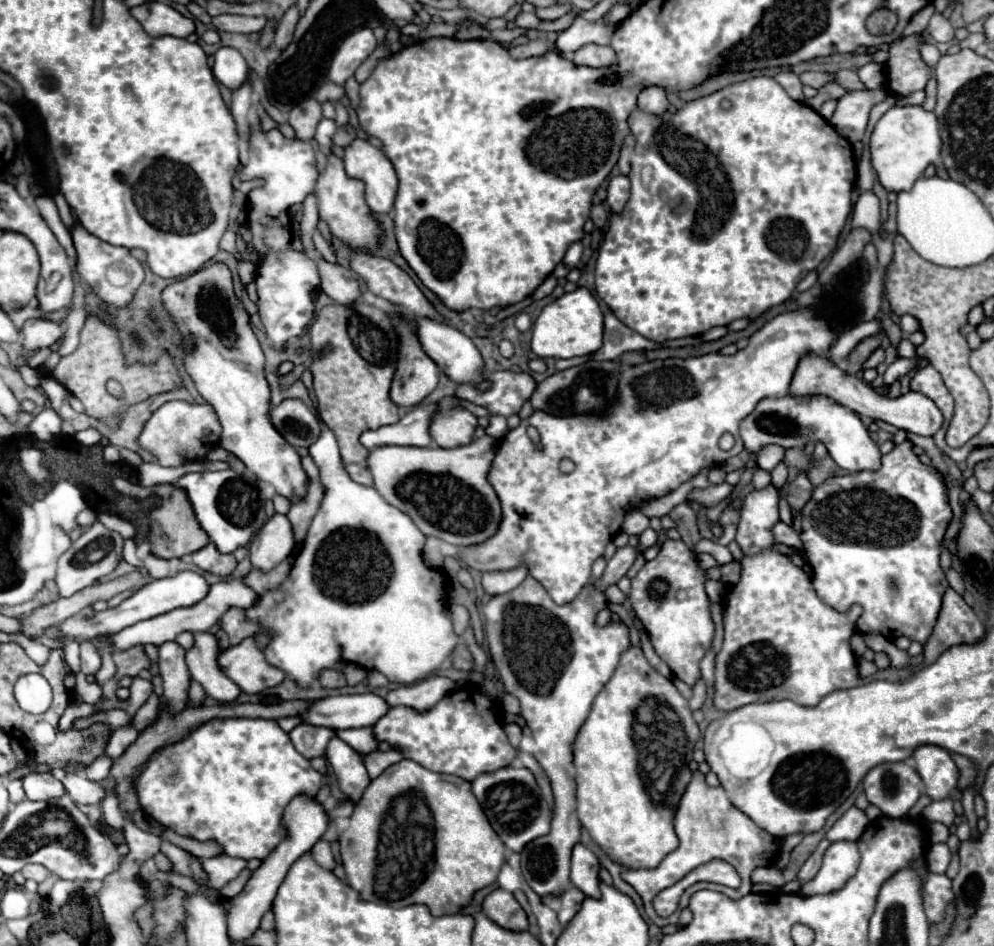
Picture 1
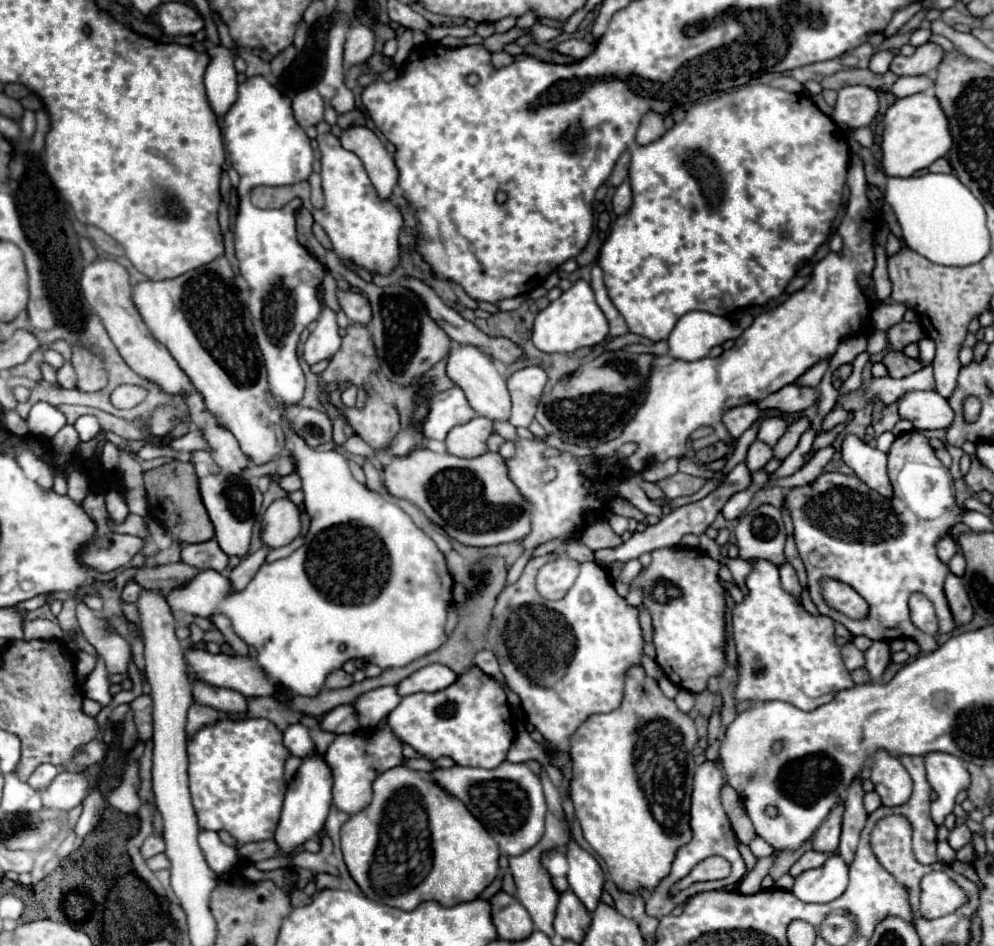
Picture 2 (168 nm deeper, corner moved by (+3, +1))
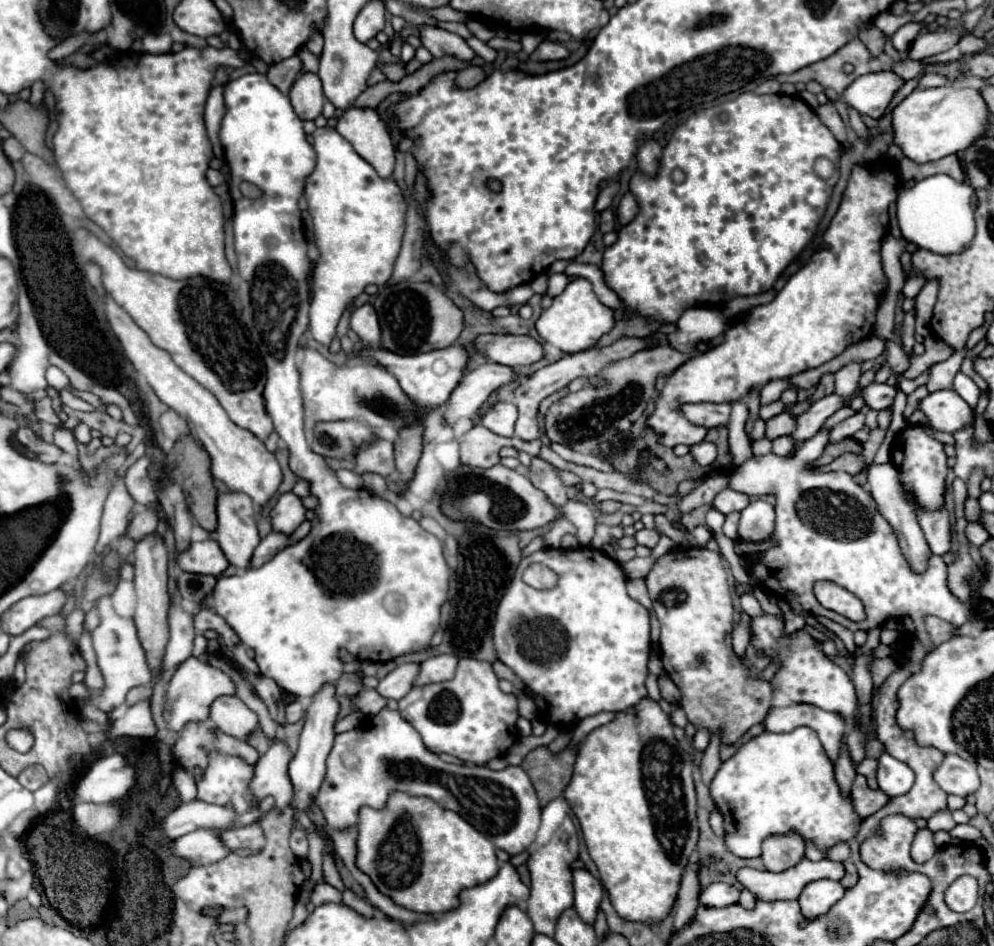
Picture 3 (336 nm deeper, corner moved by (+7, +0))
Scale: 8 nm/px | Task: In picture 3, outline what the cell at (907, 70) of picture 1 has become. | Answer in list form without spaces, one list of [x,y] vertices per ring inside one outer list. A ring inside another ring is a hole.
[[[944,29],[944,31],[938,31],[938,33],[918,35],[908,49],[908,59],[922,61],[926,57],[948,51],[950,47],[954,47],[960,41],[962,35],[964,35],[964,31],[950,31],[950,29]]]

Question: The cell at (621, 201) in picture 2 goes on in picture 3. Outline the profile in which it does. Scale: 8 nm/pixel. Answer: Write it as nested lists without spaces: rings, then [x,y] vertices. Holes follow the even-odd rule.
[[[624,193],[624,197],[620,199],[620,205],[618,205],[618,211],[616,211],[620,225],[630,223],[636,217],[636,213],[638,213],[638,203],[636,203],[634,195],[632,193]]]

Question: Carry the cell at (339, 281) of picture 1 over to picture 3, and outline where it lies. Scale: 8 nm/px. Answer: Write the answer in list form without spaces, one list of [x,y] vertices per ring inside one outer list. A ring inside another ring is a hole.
[[[370,303],[358,307],[350,315],[350,329],[354,329],[360,339],[376,345],[380,341],[380,327],[378,327],[378,317],[376,311]]]

